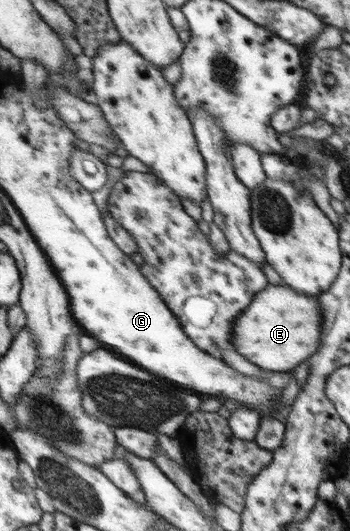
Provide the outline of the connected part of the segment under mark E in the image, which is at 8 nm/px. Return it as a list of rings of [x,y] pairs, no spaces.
[[[269,283],[262,294],[258,294],[258,298],[253,300],[254,306],[250,306],[250,310],[242,314],[242,322],[238,322],[238,334],[234,334],[235,351],[267,373],[292,373],[299,364],[308,361],[317,352],[322,342],[325,310],[320,298],[302,295],[302,292],[294,291],[290,286],[282,286],[282,283]]]

